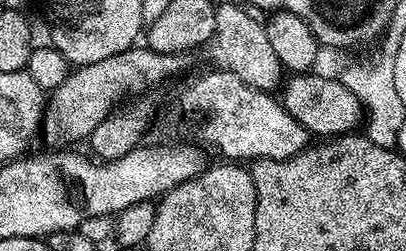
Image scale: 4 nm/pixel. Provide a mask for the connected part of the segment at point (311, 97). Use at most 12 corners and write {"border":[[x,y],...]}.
{"border":[[290,74],[280,103],[318,138],[353,133],[360,99],[334,76]]}

